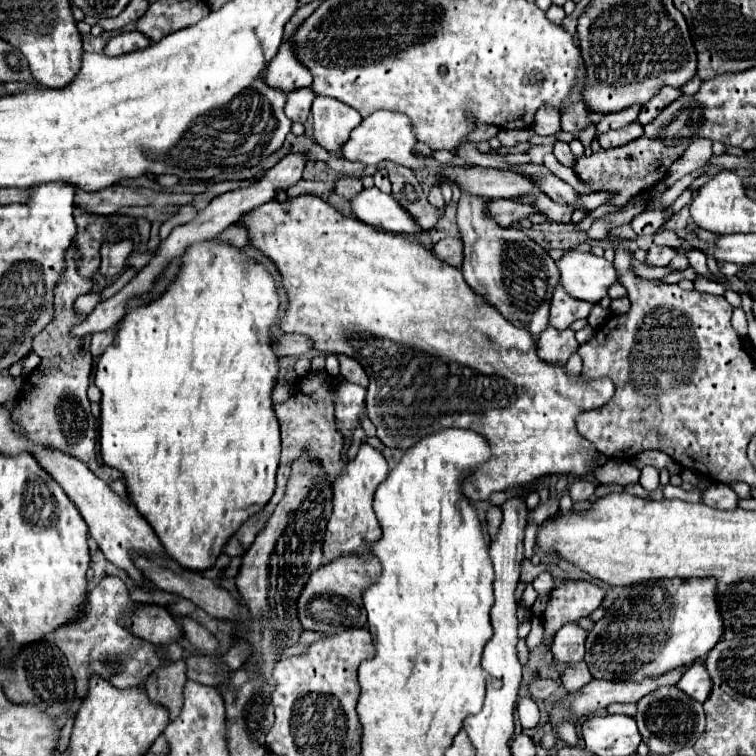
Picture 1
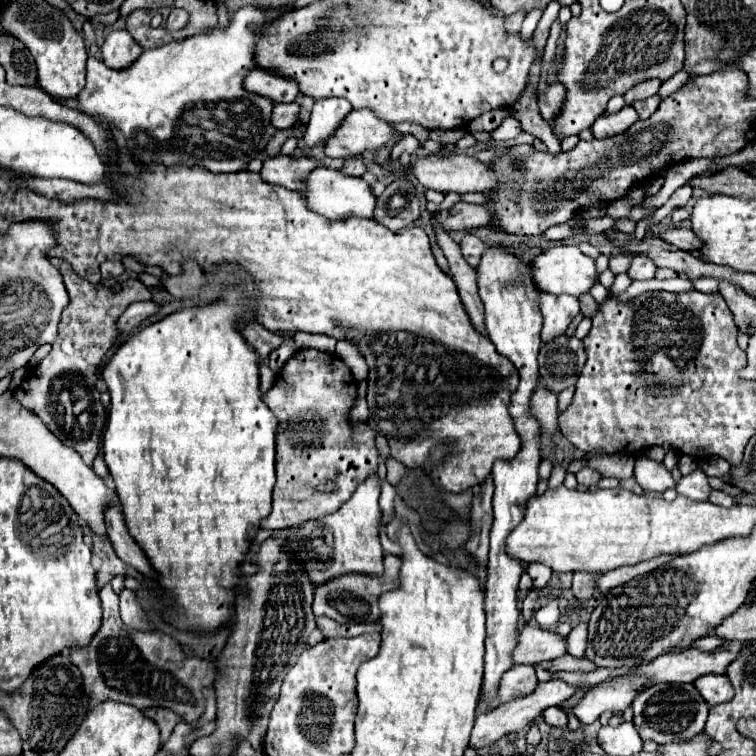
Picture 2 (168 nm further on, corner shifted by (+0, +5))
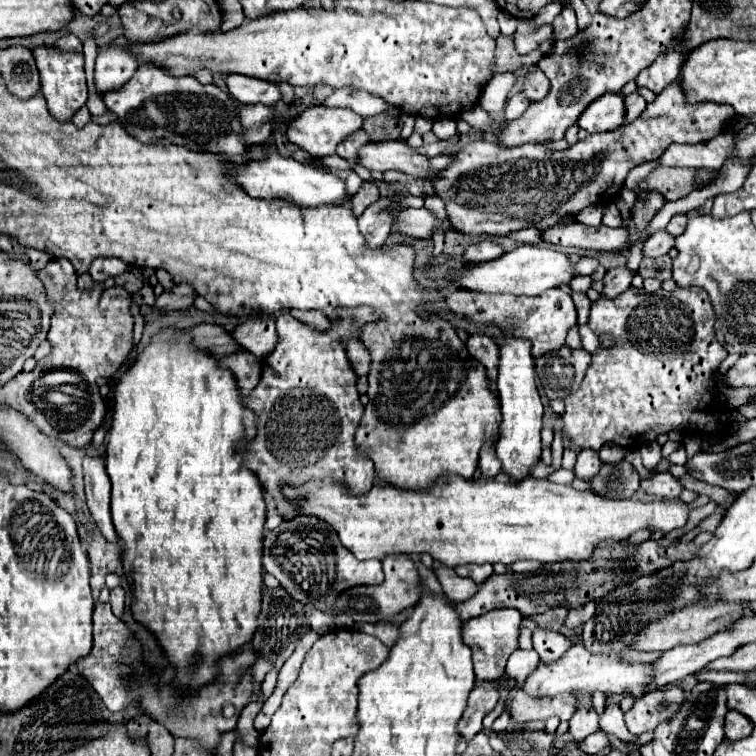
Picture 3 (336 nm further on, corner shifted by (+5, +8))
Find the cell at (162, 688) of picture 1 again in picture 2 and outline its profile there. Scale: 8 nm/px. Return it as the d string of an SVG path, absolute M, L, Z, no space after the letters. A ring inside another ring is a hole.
M147 708L145 714L159 724L159 728L161 728L161 740L163 742L171 736L175 724L181 720L181 716L177 712L171 712L169 708Z

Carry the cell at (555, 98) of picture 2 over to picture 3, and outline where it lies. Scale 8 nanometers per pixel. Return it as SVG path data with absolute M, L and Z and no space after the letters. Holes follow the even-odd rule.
M532 67L526 77L524 77L524 85L522 85L522 93L530 99L530 101L540 101L542 97L546 97L550 89L550 83L548 83L548 77L538 69L538 67Z

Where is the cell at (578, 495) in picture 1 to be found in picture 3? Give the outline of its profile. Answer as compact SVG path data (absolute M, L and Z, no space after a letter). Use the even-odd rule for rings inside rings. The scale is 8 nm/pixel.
M582 449L578 453L578 461L576 461L576 467L574 467L574 473L578 479L592 479L598 471L600 471L600 457L598 457L598 451L592 451L592 449Z

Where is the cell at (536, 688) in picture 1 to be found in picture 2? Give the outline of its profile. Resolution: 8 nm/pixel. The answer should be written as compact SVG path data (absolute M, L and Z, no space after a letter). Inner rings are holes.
M515 666L515 668L511 668L507 674L503 674L503 680L499 684L499 696L495 698L491 708L497 708L499 704L515 700L515 698L529 696L531 692L535 692L537 684L539 684L539 680L535 676L533 666Z

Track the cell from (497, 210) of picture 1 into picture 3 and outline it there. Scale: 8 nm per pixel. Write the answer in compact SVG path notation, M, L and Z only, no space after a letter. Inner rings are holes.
M402 209L398 215L398 223L394 223L394 231L412 237L412 239L430 239L436 217L428 209Z

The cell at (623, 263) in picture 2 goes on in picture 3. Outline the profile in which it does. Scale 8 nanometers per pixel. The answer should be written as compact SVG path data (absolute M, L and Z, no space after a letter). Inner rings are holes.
M582 257L582 259L576 263L576 269L574 269L574 277L592 275L596 267L598 267L598 261L596 261L596 259L592 259L592 257Z

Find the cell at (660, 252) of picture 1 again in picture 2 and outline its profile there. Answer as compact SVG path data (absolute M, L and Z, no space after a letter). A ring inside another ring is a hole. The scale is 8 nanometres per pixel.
M635 256L631 262L631 268L627 270L627 274L633 280L651 280L657 272L657 266L651 264L651 260L647 260L647 256Z

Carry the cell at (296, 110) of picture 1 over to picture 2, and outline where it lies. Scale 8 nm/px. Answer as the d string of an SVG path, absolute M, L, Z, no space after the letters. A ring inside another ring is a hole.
M297 102L275 104L275 108L273 108L273 126L279 128L279 130L293 128L299 120L299 110L301 110L301 106Z

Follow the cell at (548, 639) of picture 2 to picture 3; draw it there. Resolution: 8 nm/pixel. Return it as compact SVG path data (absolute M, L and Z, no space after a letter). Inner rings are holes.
M494 609L486 615L478 615L462 623L462 641L472 649L474 673L478 679L498 679L504 675L506 661L514 649L518 649L520 613L516 609Z

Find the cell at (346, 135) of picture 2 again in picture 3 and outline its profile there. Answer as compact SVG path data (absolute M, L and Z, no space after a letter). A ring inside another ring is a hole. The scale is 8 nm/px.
M312 105L292 119L292 123L288 125L286 137L290 143L304 149L312 157L328 157L328 155L334 155L336 145L344 137L358 131L362 127L362 123L364 123L364 119L358 117L352 109L326 109L324 105Z

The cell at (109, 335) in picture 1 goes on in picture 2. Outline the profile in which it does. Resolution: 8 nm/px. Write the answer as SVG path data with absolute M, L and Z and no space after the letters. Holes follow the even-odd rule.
M133 302L131 306L127 306L127 310L117 320L119 334L127 336L127 334L135 332L135 328L139 328L141 320L145 320L147 316L151 316L155 312L157 312L157 306L153 302Z

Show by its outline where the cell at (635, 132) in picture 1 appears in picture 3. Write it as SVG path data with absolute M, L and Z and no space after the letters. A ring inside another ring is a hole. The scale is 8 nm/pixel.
M604 93L598 101L592 101L586 111L582 111L578 125L588 133L604 133L618 129L624 123L624 115L624 99L618 93Z

